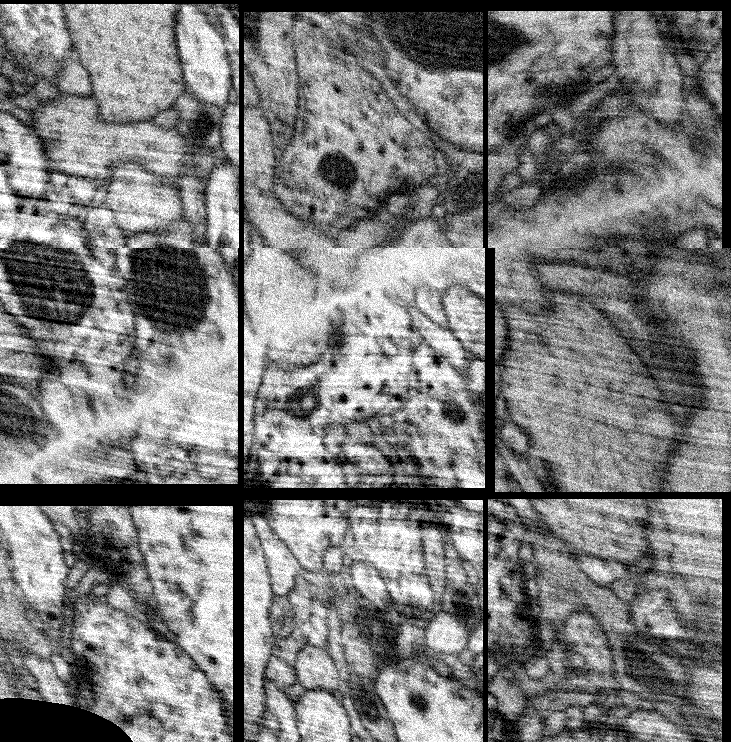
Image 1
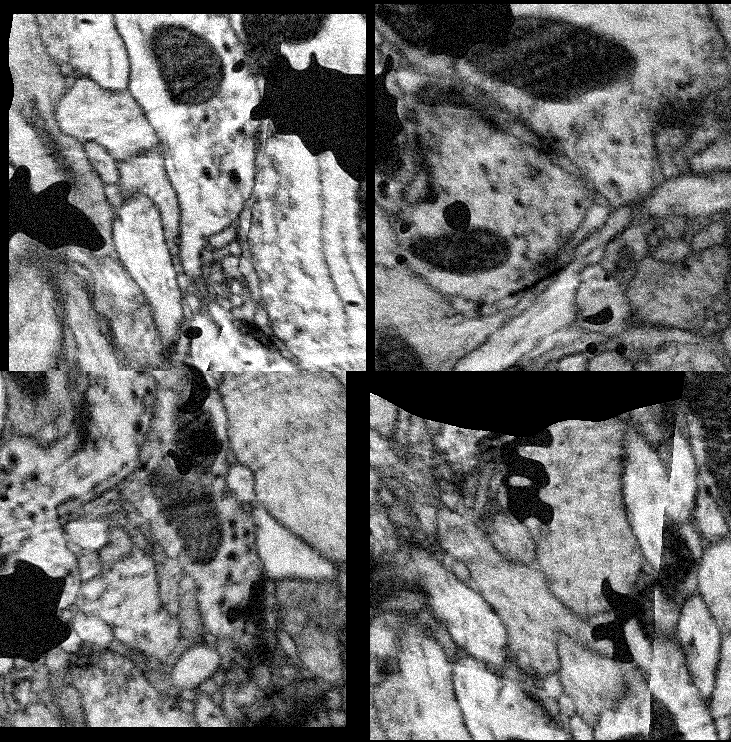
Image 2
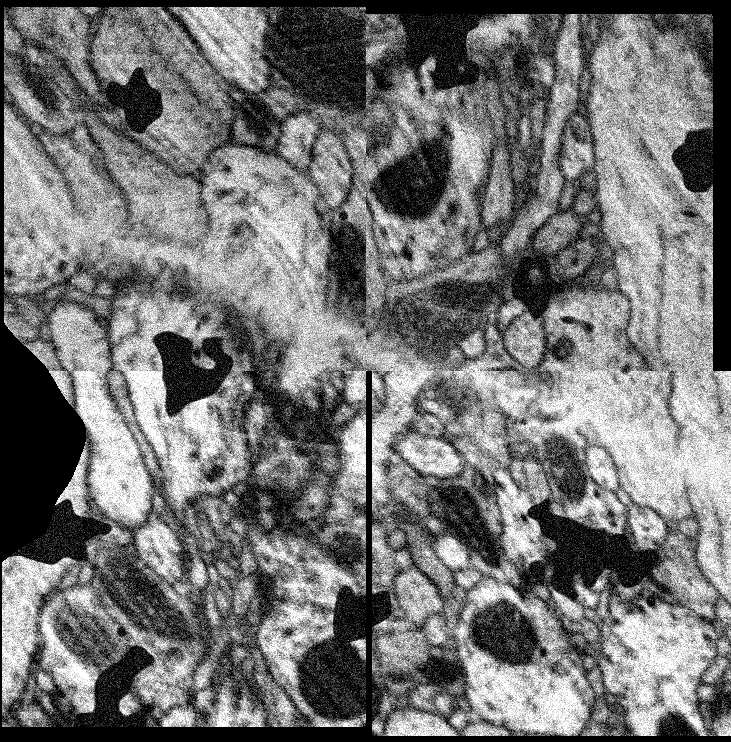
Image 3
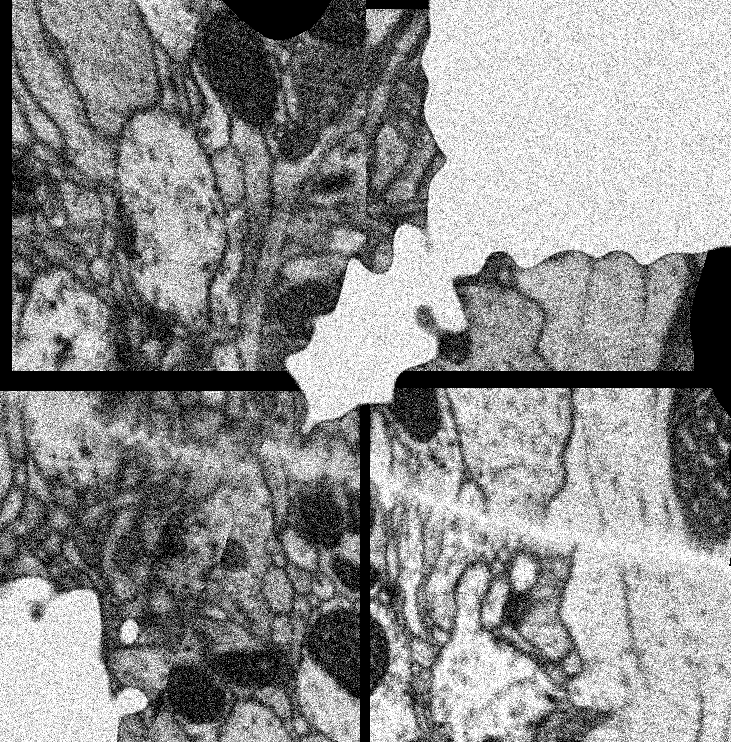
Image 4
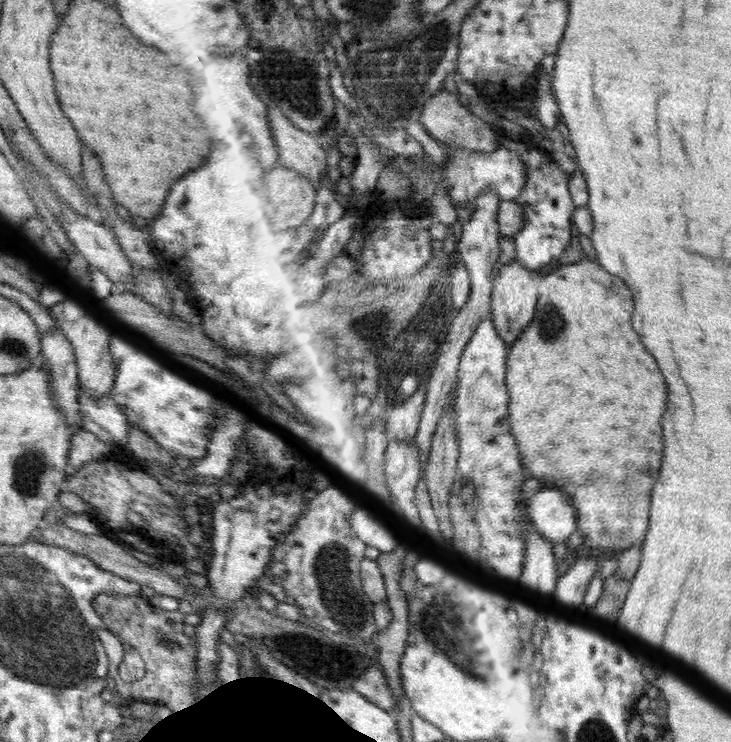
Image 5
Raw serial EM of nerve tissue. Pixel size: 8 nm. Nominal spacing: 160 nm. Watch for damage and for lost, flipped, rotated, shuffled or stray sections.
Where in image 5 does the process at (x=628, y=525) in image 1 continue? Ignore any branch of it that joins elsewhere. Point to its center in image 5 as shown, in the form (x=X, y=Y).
(x=592, y=386)

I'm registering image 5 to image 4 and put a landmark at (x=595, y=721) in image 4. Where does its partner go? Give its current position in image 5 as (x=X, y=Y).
(x=681, y=702)

